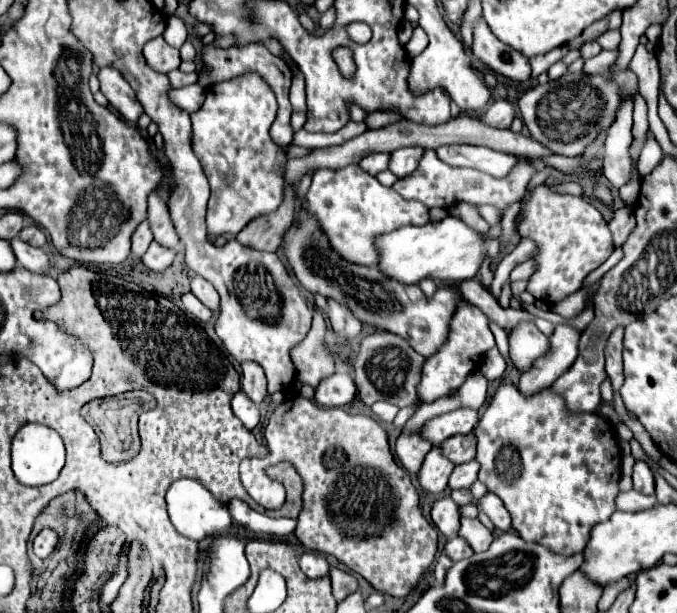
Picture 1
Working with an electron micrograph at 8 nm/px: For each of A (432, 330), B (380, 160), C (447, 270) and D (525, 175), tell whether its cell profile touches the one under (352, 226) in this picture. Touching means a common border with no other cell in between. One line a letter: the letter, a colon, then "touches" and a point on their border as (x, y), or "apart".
A: touches (332, 246)
B: touches (366, 171)
C: touches (390, 232)
D: touches (409, 199)

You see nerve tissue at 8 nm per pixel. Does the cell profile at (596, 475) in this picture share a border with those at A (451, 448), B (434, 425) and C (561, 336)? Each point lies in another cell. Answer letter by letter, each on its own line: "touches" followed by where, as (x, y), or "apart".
A: touches (476, 444)
B: touches (476, 424)
C: touches (532, 394)

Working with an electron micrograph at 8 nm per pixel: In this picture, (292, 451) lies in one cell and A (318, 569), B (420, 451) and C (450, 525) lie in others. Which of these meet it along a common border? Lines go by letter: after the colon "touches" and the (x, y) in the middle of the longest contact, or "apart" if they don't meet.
A: touches (314, 550)
B: touches (402, 465)
C: touches (435, 527)

